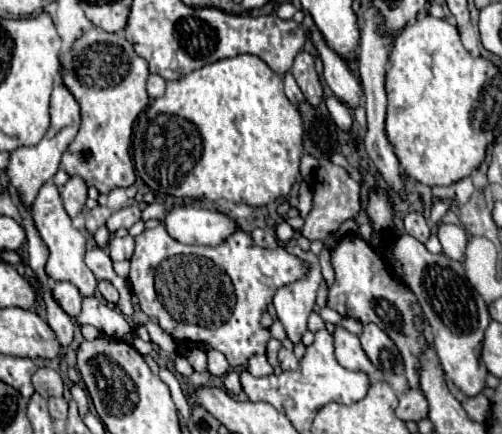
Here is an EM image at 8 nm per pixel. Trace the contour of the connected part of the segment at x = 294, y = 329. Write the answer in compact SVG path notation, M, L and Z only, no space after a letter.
M290 239L284 247L288 253L306 261L310 267L308 277L302 277L292 285L280 287L274 295L274 309L276 309L278 319L284 325L288 339L292 343L298 343L306 331L306 319L314 307L316 289L318 289L318 283L322 279L322 273L320 273L318 257L312 251L302 251L298 247L296 239Z

